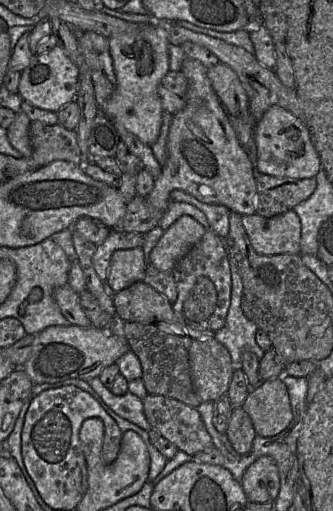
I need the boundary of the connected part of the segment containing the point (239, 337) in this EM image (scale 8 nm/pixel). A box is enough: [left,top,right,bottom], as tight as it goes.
[214,261,264,364]

